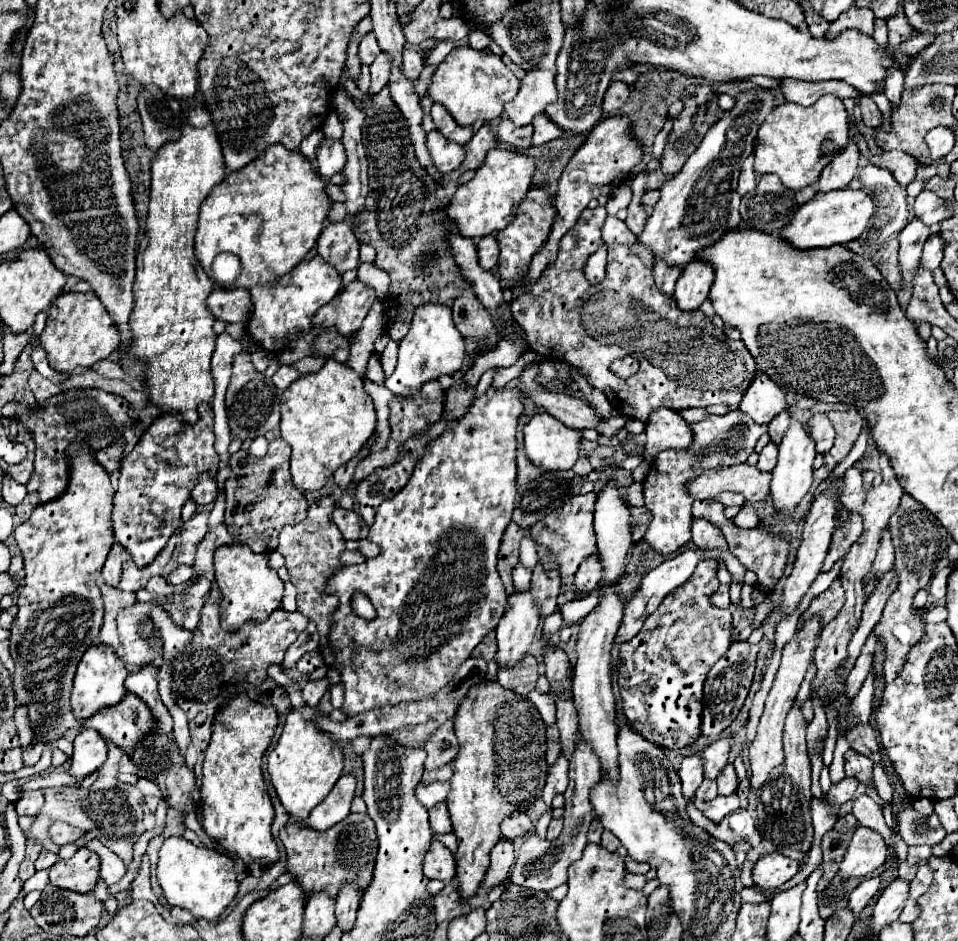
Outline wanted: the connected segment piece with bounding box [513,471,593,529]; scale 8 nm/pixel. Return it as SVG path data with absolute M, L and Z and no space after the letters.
M549 471L539 479L531 481L531 485L521 485L517 489L513 521L521 529L529 529L547 513L563 507L571 497L589 491L593 491L591 481L583 483L573 471Z

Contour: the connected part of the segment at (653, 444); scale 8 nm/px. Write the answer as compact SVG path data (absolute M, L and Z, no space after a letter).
M659 407L651 413L649 421L645 423L645 433L647 433L645 459L649 463L655 461L659 451L685 449L693 439L693 433L691 433L689 425L685 423L685 419L679 413L671 411L671 409L663 409L663 407Z

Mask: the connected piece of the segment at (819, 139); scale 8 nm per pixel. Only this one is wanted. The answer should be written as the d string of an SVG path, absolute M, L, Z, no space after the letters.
M825 95L811 107L799 107L795 103L783 103L775 107L775 113L767 115L767 121L759 127L755 139L755 171L775 173L793 191L799 191L819 179L825 165L831 163L835 153L849 141L847 111L843 101L835 95Z

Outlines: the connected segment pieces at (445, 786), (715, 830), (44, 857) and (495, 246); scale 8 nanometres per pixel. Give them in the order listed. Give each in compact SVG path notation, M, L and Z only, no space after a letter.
M419 783L417 785L417 799L425 805L425 807L433 807L441 801L447 799L447 793L449 793L449 783Z
M689 803L687 805L687 815L689 815L689 821L693 821L693 825L701 827L703 831L707 831L715 839L727 841L729 845L745 839L745 841L749 841L755 847L761 841L761 835L757 831L757 827L755 827L749 811L745 811L745 809L735 809L723 821L713 823L693 803Z
M43 849L43 851L39 853L37 861L35 861L35 867L37 867L37 869L51 869L55 863L57 863L57 855L51 853L51 851L47 851L47 849Z
M495 237L479 239L477 247L479 247L479 265L483 269L493 269L499 259L499 243L495 241Z

